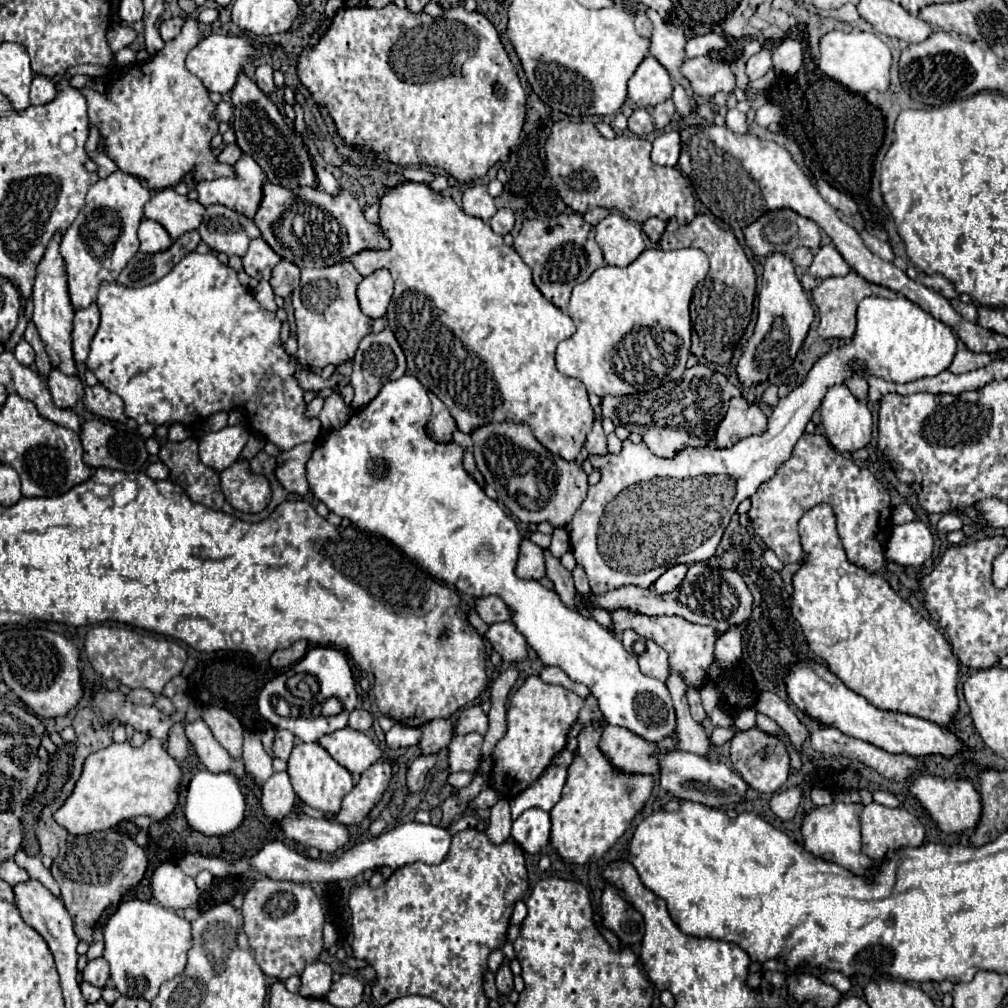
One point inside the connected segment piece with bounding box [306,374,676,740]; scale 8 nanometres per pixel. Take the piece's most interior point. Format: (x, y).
(380, 470)

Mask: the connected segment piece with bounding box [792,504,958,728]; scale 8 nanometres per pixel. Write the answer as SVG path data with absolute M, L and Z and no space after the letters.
M818 504L802 516L800 538L806 552L806 562L792 580L792 614L804 630L810 650L818 654L850 690L864 696L872 706L912 714L944 728L952 726L958 712L958 664L950 644L936 630L936 626L932 626L908 602L904 602L884 578L848 562L836 532L834 512L828 504Z

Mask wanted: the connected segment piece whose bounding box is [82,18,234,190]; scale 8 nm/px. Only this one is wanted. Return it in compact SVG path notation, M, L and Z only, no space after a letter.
M188 18L180 36L166 42L148 62L136 62L126 72L118 68L116 72L120 74L110 76L110 86L104 94L90 88L82 90L88 100L90 124L98 126L106 138L106 154L122 172L146 180L154 190L176 186L188 172L198 182L234 174L232 166L216 162L210 148L218 122L212 118L214 104L208 98L208 90L184 66L188 52L198 40L198 22Z

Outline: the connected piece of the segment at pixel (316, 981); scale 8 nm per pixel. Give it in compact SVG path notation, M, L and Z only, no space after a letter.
M314 962L306 966L302 978L300 994L306 998L322 998L328 994L328 988L332 986L332 968L324 962Z

